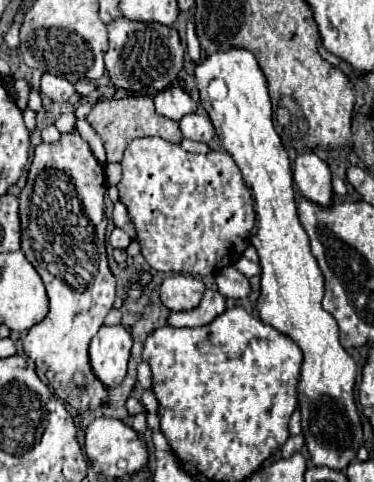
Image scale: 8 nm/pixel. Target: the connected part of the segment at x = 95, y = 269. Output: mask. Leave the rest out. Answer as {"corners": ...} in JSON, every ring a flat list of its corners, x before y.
{"corners":[[74,131,62,135,60,143,40,143,36,147,32,167,28,171,28,183,18,197,22,221,22,251,34,265,34,269,40,273,50,299,48,315,24,337,24,351,30,359,34,359,36,369,44,373,54,393,74,409,98,407,108,397,106,387,94,377,88,361,90,339,102,327,104,317,112,309,116,297,116,279,108,269,104,247,104,195,104,169,90,151,90,145,80,137,78,131]]}

